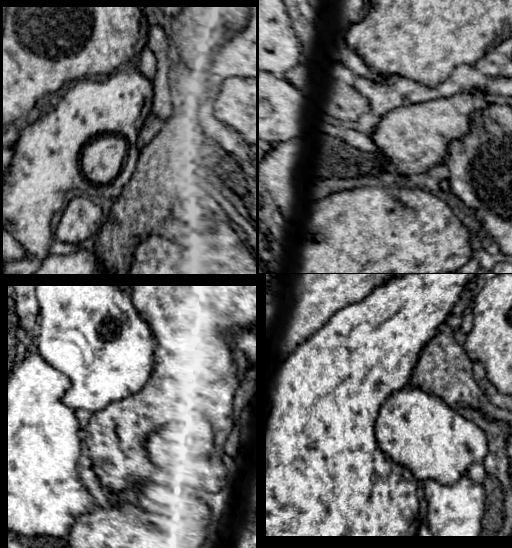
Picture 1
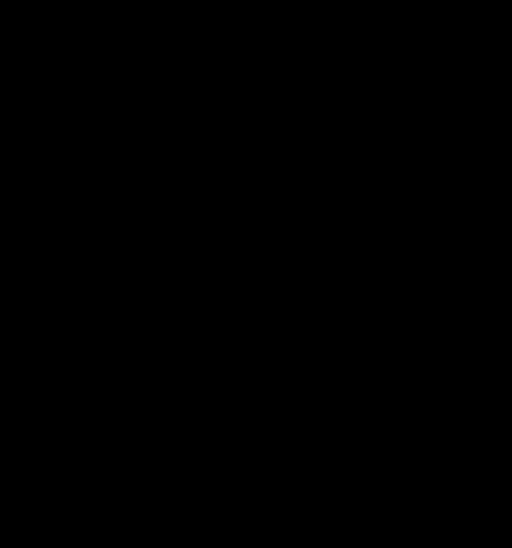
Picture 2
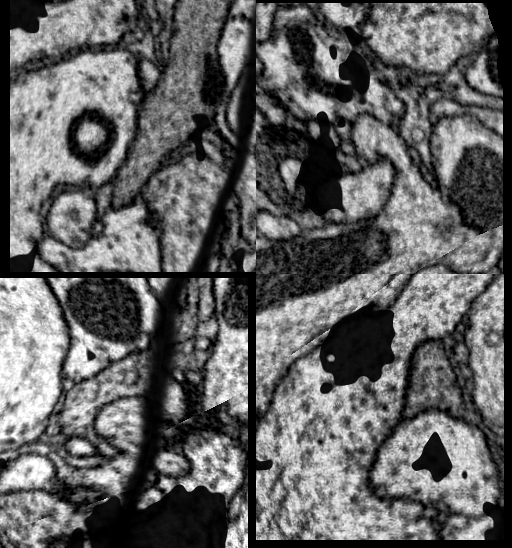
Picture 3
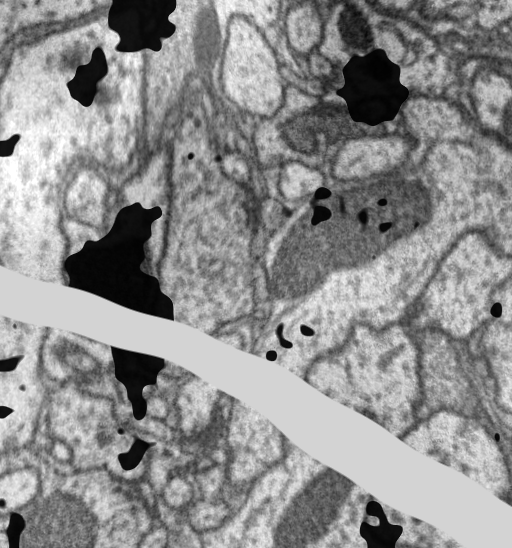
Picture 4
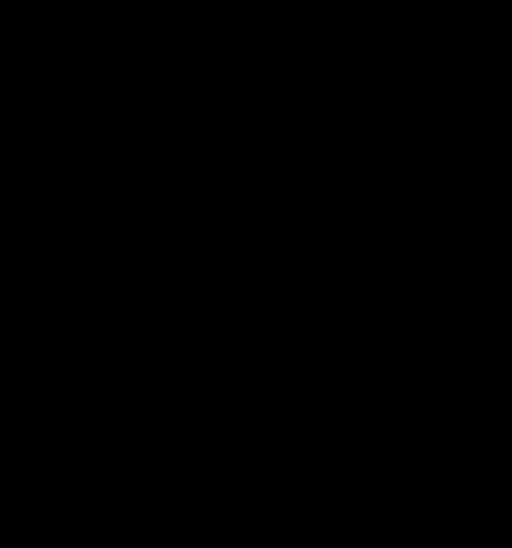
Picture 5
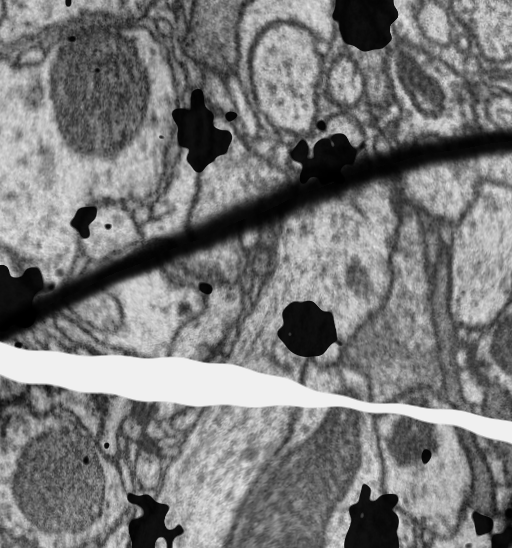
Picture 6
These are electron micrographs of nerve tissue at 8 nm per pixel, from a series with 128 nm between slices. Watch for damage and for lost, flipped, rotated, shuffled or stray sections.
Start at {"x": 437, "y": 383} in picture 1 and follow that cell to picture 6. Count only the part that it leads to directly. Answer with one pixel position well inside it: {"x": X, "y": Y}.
{"x": 404, "y": 350}

